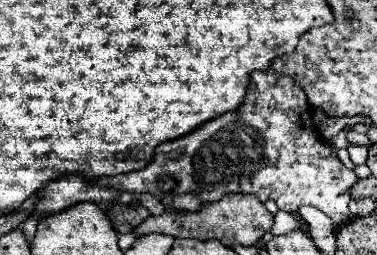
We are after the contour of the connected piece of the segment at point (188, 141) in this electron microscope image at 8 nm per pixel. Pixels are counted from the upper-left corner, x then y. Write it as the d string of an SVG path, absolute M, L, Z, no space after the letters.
M276 71L268 73L252 73L252 83L248 87L248 95L240 111L224 113L218 119L212 119L210 123L204 123L196 131L166 141L156 147L156 155L148 167L132 173L122 173L114 177L100 177L96 179L98 187L110 187L116 191L126 193L150 193L158 197L160 185L158 177L168 173L178 181L178 193L194 193L200 197L202 203L216 203L224 195L230 193L252 193L262 203L272 199L280 211L296 211L302 205L312 205L320 211L324 211L324 201L348 201L348 189L352 189L352 183L356 183L358 175L350 169L346 169L336 151L332 147L326 147L326 143L320 139L318 127L312 119L314 109L310 109L310 103L302 91L302 87L286 75L280 75Z

